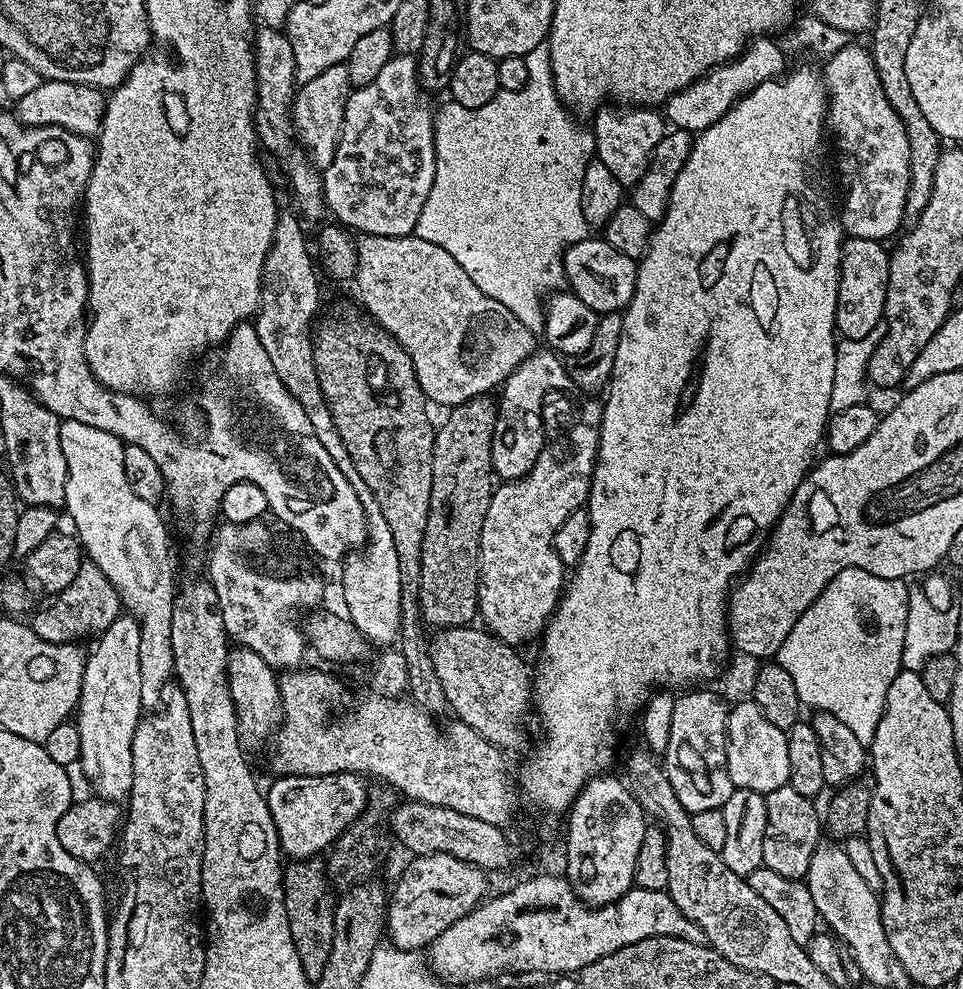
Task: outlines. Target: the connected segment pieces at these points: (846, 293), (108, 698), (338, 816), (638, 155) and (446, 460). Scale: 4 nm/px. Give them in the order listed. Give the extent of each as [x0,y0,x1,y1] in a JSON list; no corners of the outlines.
[[836,236,889,340],[74,614,142,805],[267,772,369,861],[590,106,666,190],[419,394,499,628]]

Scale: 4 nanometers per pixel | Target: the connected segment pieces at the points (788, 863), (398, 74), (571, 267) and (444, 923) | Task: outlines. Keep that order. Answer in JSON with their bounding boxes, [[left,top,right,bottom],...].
[[762,783,822,880],[322,55,436,235],[564,238,637,314],[386,854,489,952]]

